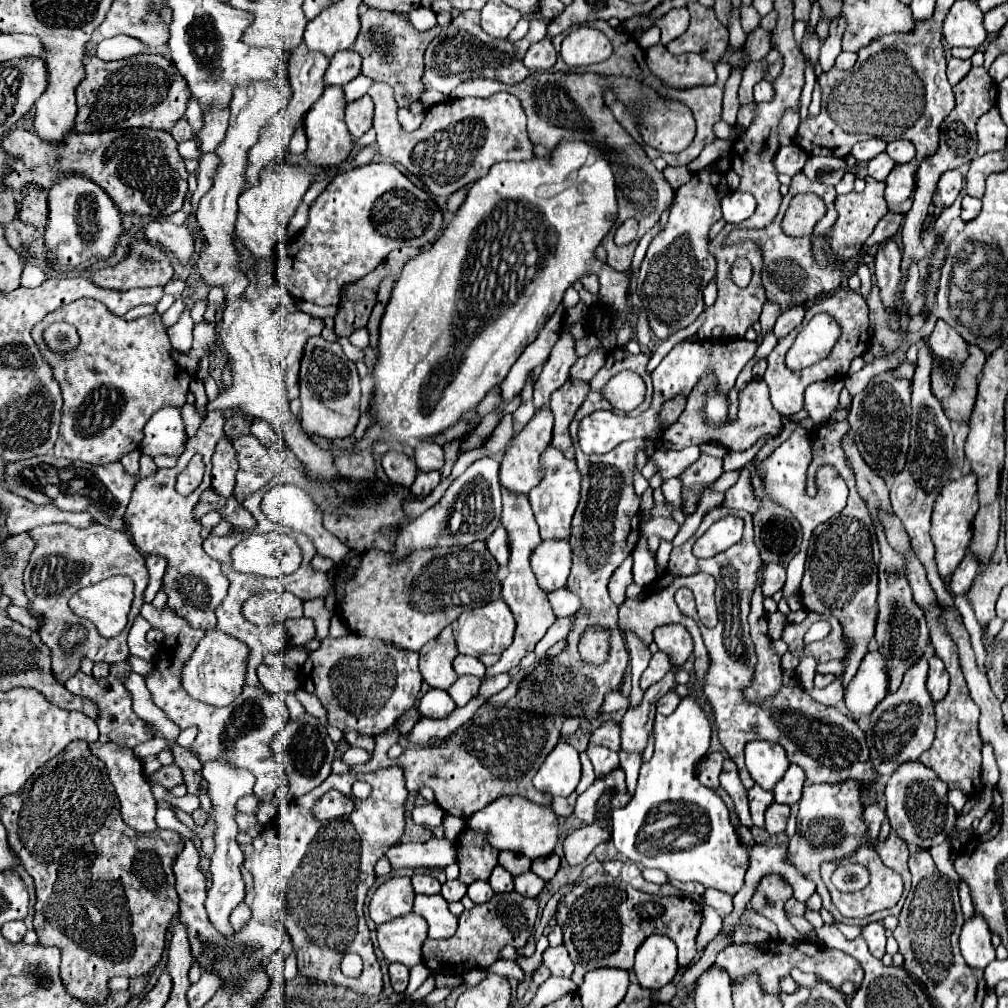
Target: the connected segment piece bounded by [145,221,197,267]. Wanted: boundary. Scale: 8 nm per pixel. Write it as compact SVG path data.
M151 221L145 229L145 235L163 245L167 251L171 251L177 261L185 267L191 263L195 255L195 235L197 235L197 225L171 225L171 223L161 223L161 221Z

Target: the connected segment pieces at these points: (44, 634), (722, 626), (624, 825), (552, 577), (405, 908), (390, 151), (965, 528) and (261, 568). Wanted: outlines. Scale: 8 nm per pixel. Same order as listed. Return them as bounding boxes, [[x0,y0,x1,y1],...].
[[25,523,149,683],[667,505,877,787],[613,695,749,895],[531,539,571,593],[369,877,413,925],[369,83,535,199],[931,473,979,575],[231,533,301,577]]

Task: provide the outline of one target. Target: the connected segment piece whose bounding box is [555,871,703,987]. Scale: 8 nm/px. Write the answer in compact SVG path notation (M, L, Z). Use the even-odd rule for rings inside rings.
M603 871L583 879L577 887L565 893L559 899L555 913L555 921L563 929L563 945L567 947L575 963L571 979L577 987L583 983L585 973L593 969L631 969L635 951L649 935L655 933L669 937L679 949L679 967L689 967L689 963L697 955L695 937L701 925L701 917L701 907L693 899L649 895L633 889L623 881L613 879Z

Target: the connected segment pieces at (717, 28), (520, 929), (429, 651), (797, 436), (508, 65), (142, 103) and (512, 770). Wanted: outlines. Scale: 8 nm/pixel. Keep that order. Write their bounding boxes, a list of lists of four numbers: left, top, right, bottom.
[[667,3,729,63],[423,891,537,975],[419,627,459,689],[763,429,847,615],[423,11,547,95],[75,53,191,133],[353,705,561,819]]

